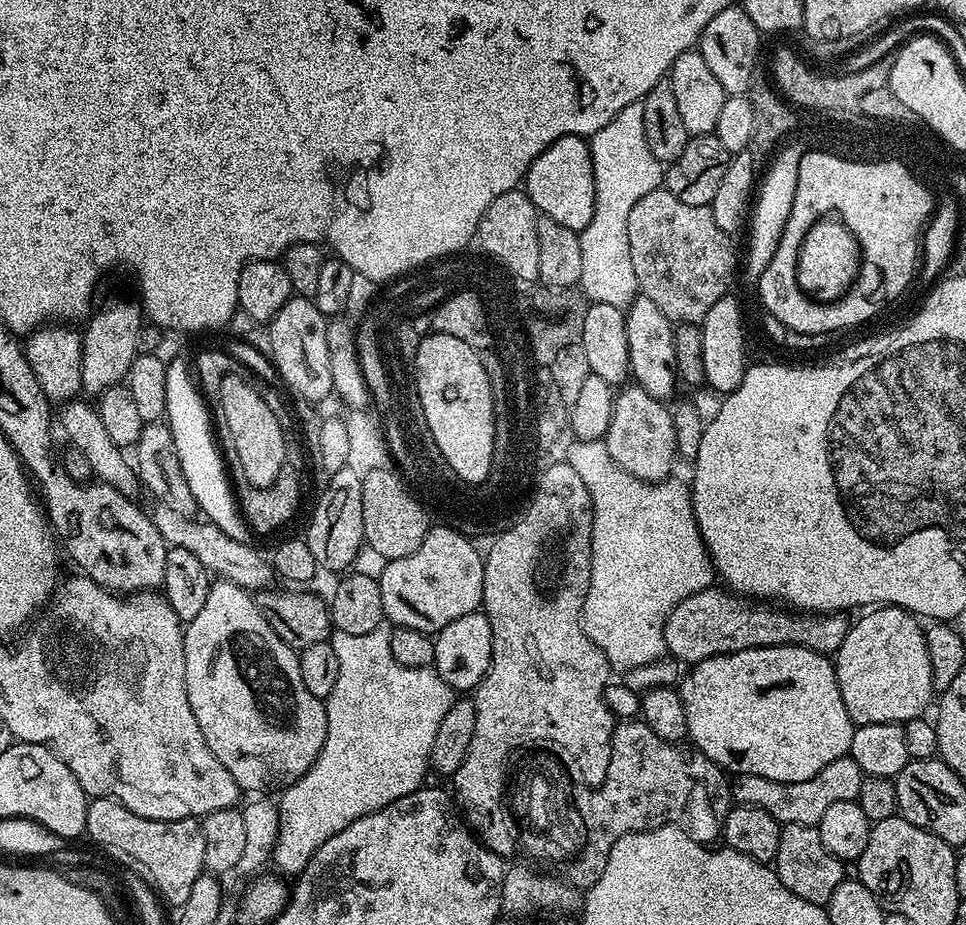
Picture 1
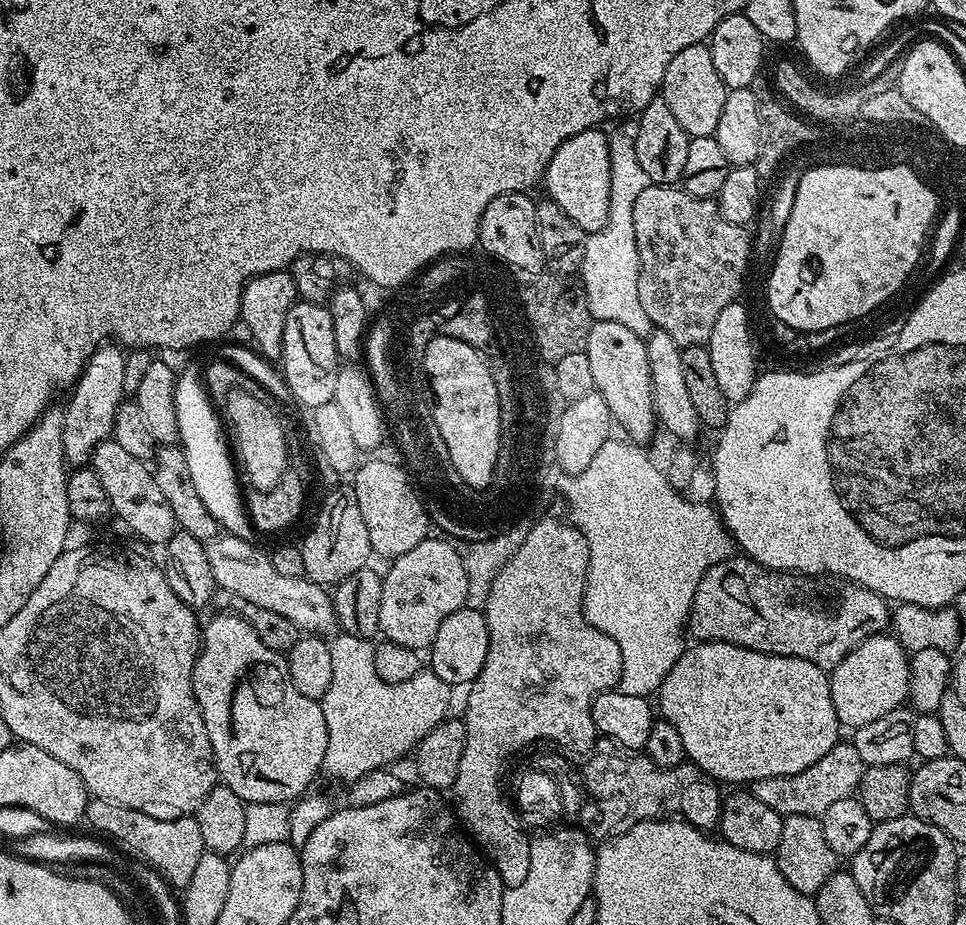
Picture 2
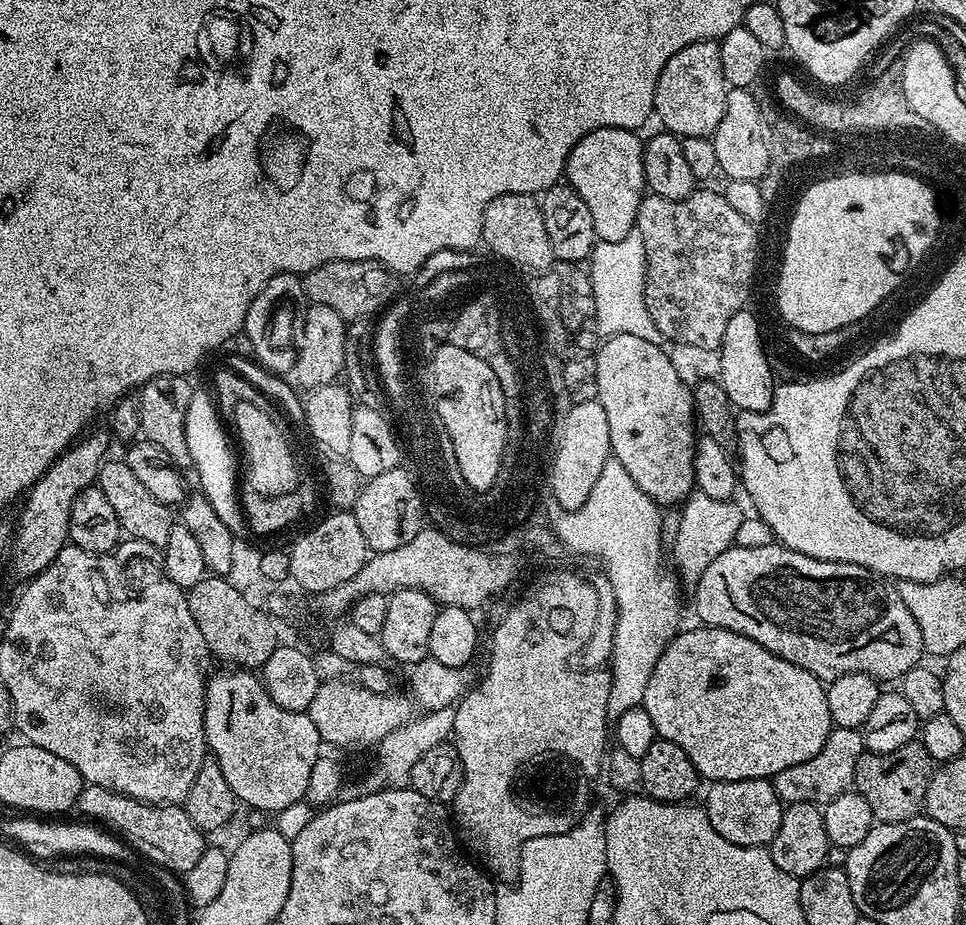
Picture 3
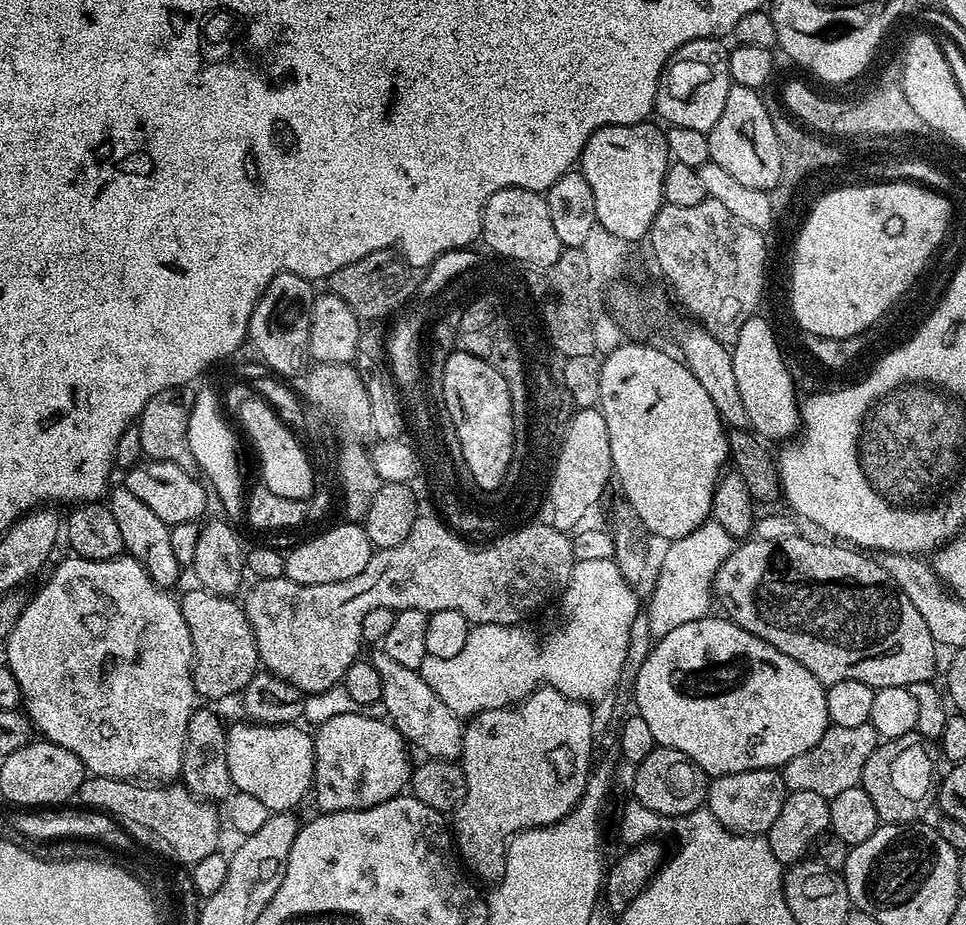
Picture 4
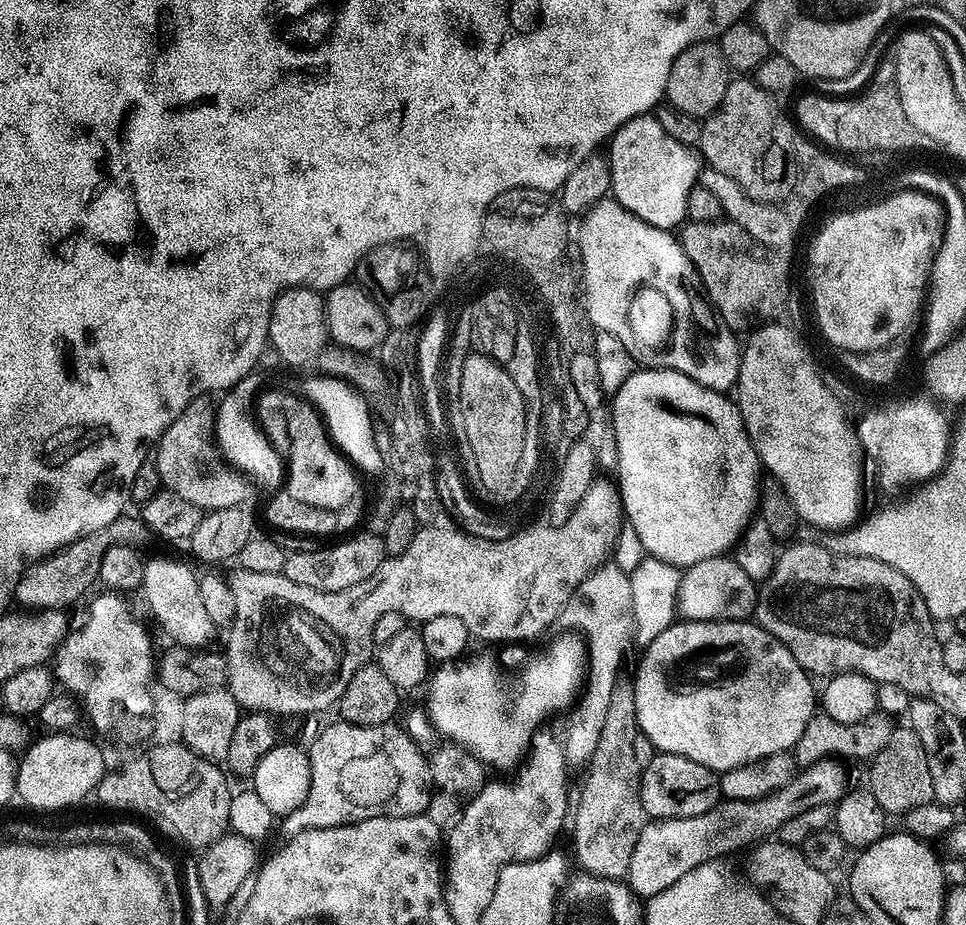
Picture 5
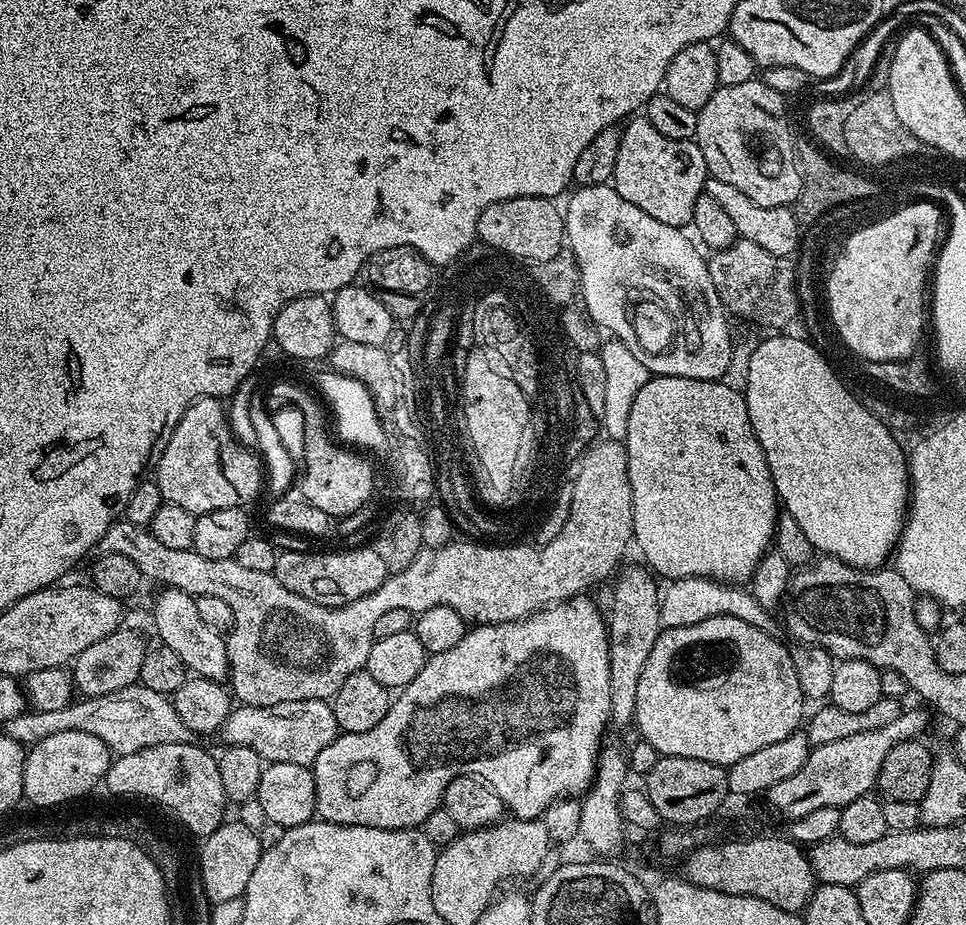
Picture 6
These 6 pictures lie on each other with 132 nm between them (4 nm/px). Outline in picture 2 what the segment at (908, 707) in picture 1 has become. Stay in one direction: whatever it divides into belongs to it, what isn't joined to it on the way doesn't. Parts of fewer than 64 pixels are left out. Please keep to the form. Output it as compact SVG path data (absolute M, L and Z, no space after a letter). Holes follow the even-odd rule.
M881 634L863 640L858 647L846 654L846 658L842 658L842 662L838 662L836 668L831 669L828 682L830 698L834 702L834 714L845 729L855 730L862 726L870 726L870 722L882 718L882 714L890 714L890 710L901 707L908 700L909 659L909 653L895 635Z

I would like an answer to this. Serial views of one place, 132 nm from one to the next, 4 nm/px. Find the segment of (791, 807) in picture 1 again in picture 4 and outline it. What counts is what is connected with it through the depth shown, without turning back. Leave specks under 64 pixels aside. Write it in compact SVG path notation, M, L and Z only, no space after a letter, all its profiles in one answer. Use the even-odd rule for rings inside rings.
M832 724L824 731L822 738L806 754L798 754L782 769L784 786L789 792L811 790L814 794L822 794L829 798L842 794L842 790L857 787L862 778L862 766L866 766L866 758L876 749L878 737L872 724L862 726L838 726Z

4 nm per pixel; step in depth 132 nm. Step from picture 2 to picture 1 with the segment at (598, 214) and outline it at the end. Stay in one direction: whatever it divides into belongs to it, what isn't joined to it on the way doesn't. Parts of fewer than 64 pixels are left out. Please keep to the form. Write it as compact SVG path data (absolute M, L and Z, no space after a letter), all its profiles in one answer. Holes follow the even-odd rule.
M563 136L555 140L547 150L538 154L538 158L534 158L528 173L524 175L522 188L527 192L530 202L534 202L539 215L554 218L554 222L562 222L562 226L575 232L586 230L586 226L590 226L590 218L594 218L596 205L596 179L589 141L582 136Z

